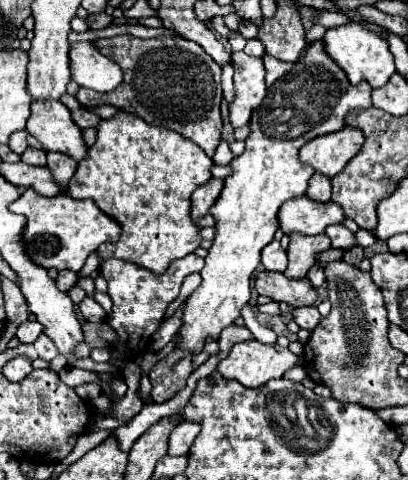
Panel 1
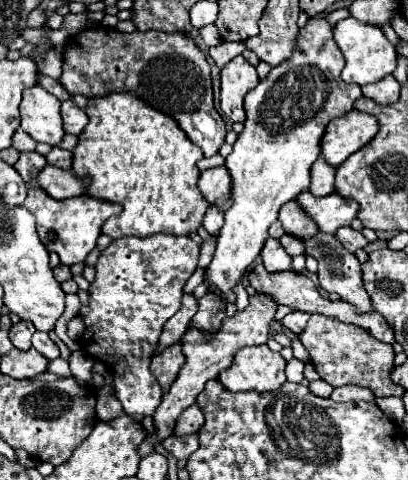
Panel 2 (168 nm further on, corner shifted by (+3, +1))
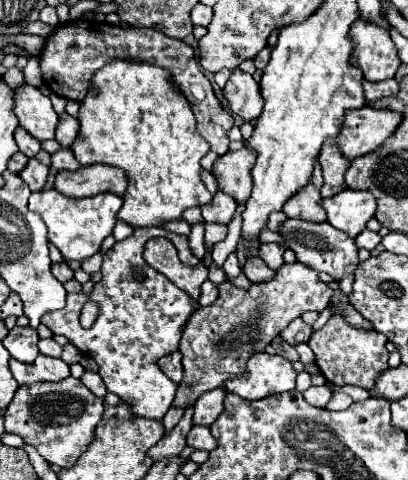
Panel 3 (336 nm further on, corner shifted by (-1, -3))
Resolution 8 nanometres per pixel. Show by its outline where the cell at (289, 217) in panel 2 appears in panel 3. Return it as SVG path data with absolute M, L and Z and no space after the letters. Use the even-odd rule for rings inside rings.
M315 164L315 172L313 172L311 182L309 182L299 194L295 194L291 200L287 200L287 204L283 206L285 216L287 216L287 218L299 218L299 220L315 222L315 224L325 222L323 208L319 206L321 186L323 186L321 166Z

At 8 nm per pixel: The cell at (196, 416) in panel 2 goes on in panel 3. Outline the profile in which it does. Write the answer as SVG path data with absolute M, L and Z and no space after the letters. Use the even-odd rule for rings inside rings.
M223 388L205 392L193 406L193 426L211 426L213 420L223 412Z

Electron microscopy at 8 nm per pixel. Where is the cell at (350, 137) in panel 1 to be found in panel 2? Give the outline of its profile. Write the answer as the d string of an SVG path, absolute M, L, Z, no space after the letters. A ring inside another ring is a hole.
M351 110L339 118L333 118L321 140L321 154L329 164L339 166L347 156L367 146L379 132L379 122L375 116Z

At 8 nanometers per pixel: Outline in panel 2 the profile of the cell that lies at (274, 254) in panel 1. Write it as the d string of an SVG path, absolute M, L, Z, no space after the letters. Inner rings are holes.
M269 238L261 250L261 258L263 264L267 268L267 272L283 272L283 270L293 270L291 266L291 256L283 250L283 246L279 244L279 240Z

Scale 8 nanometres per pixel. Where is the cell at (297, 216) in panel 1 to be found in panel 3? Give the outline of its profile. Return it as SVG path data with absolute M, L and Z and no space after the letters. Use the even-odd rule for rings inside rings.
M349 188L333 198L323 198L321 206L327 212L327 222L351 238L365 230L365 224L373 218L377 208L375 198L369 192Z

